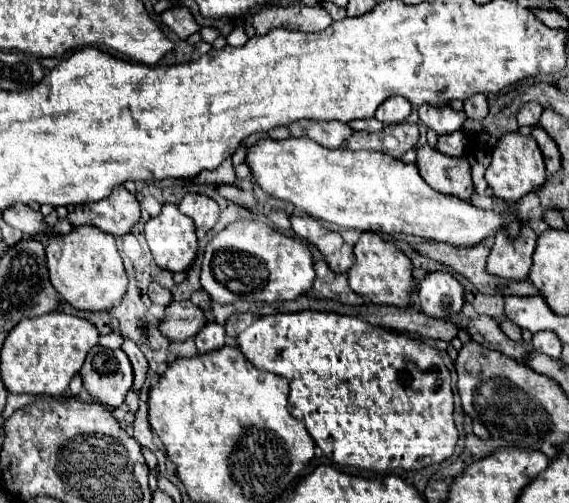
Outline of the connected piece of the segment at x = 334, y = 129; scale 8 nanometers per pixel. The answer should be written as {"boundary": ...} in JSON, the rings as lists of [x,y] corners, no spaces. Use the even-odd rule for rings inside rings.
{"boundary":[[[300,120],[296,124],[290,124],[288,128],[274,128],[268,132],[268,138],[272,140],[284,140],[292,136],[308,136],[322,144],[324,148],[344,148],[346,140],[354,134],[354,130],[348,124],[340,122],[324,122],[316,124],[314,120]]]}

